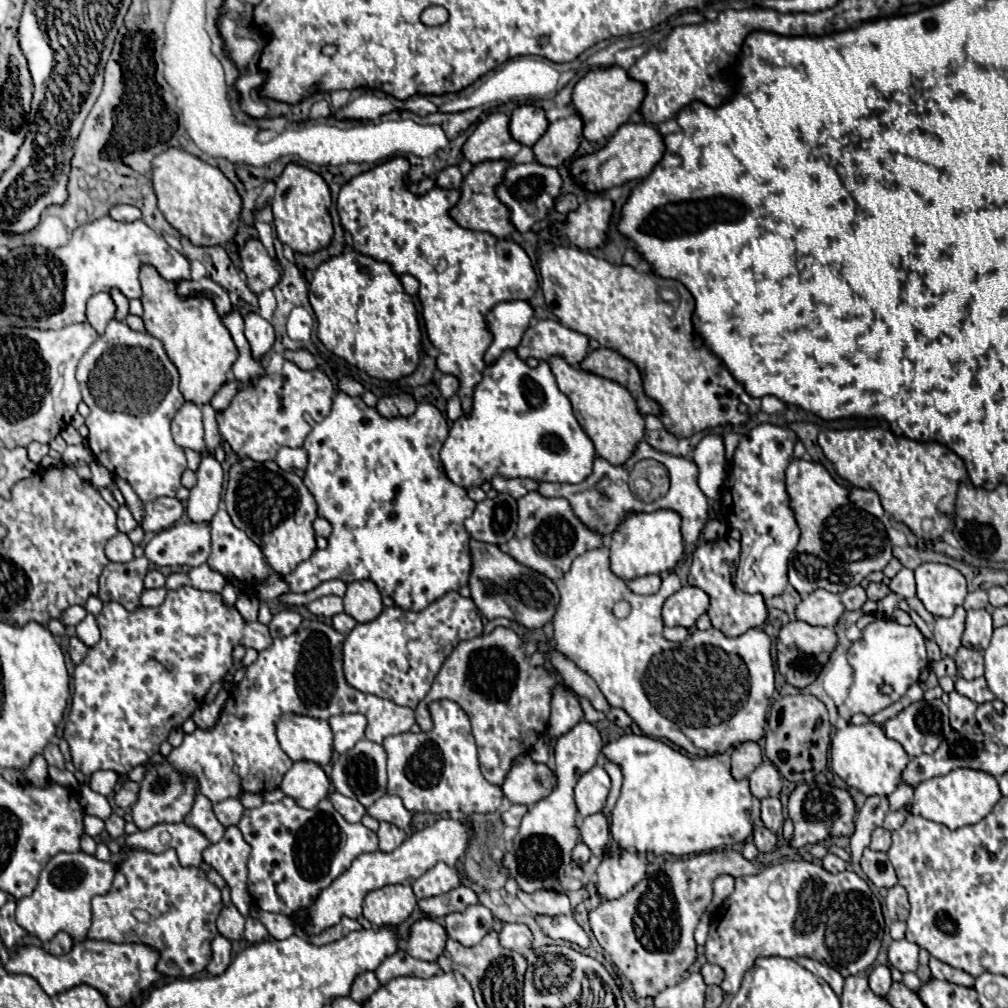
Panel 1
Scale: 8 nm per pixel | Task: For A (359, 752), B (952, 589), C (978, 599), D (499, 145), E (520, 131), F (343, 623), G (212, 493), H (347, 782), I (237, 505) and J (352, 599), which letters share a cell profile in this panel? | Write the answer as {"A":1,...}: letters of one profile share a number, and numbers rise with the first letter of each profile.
{"A":1,"B":2,"C":3,"D":4,"E":5,"F":6,"G":7,"H":1,"I":8,"J":9}

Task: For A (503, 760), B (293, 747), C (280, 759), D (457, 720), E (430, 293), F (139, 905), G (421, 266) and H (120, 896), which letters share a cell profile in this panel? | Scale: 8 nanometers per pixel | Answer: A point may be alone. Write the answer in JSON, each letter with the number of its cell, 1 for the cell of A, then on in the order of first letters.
{"A":1,"B":2,"C":3,"D":4,"E":5,"F":6,"G":5,"H":6}

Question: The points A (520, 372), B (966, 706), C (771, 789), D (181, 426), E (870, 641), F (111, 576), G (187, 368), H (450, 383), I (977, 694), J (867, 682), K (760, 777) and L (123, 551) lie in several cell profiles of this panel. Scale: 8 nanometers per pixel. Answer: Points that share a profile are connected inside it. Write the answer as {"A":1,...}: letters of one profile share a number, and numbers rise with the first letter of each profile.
{"A":1,"B":2,"C":3,"D":4,"E":5,"F":6,"G":7,"H":8,"I":9,"J":5,"K":3,"L":10}

